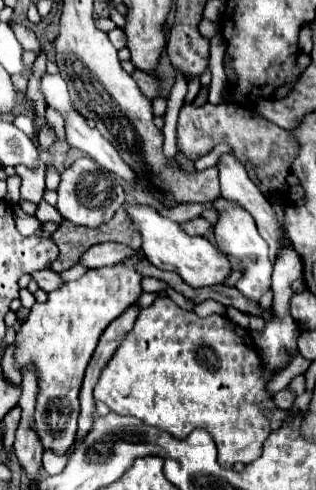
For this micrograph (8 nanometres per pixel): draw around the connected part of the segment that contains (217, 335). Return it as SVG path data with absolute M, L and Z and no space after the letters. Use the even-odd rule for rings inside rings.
M158 297L148 309L142 309L134 329L126 335L114 359L104 367L94 399L106 403L118 415L136 415L144 423L170 433L176 439L186 439L194 429L204 429L216 443L218 463L232 469L234 463L252 463L262 455L262 445L268 435L282 427L288 411L276 407L266 383L276 371L268 371L256 347L248 339L248 331L226 319L224 315L210 315L200 319L196 313L180 309L170 297Z

